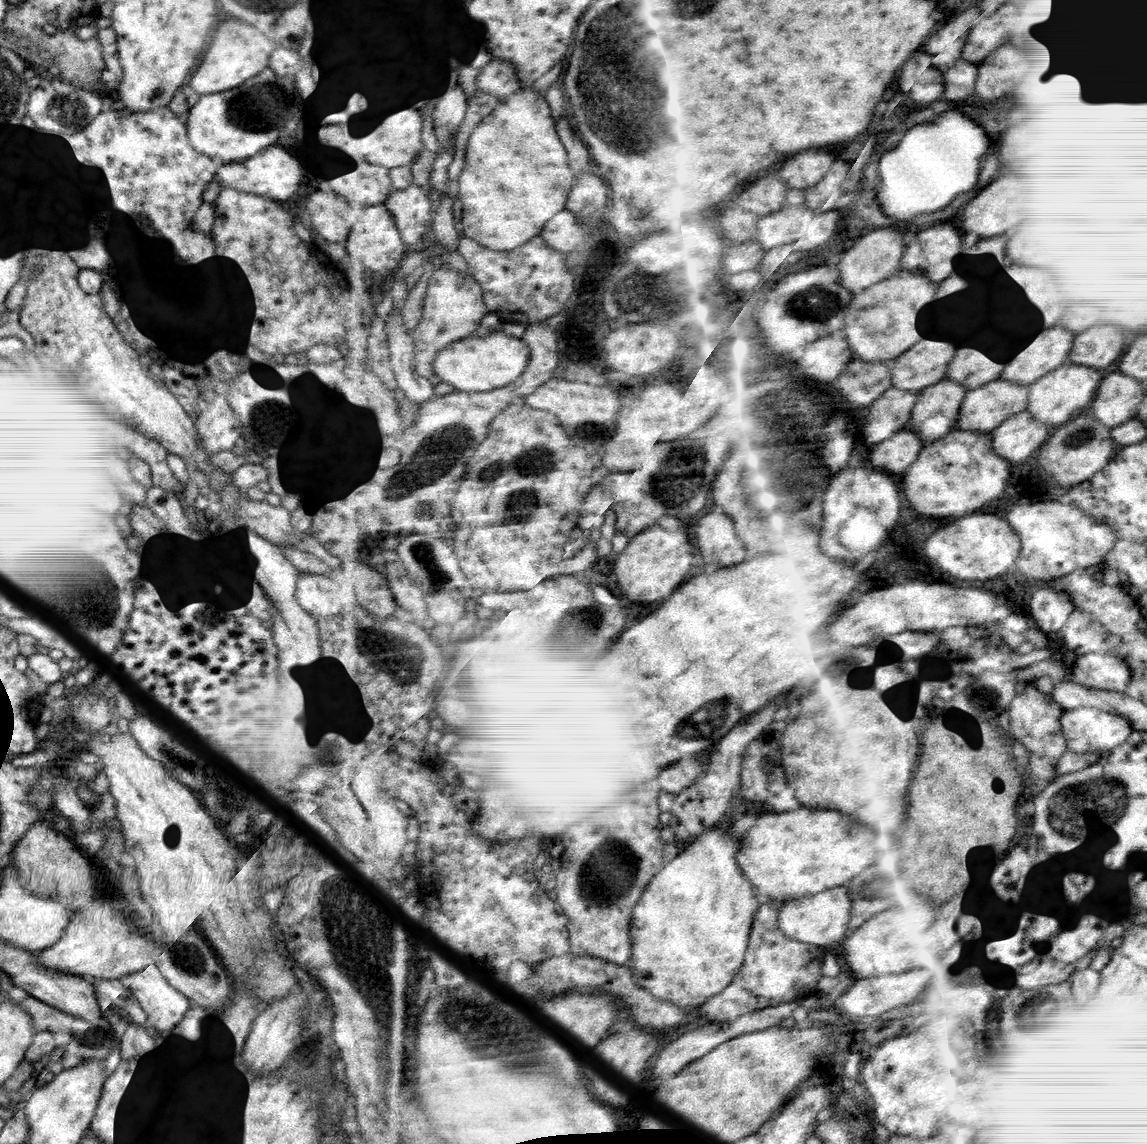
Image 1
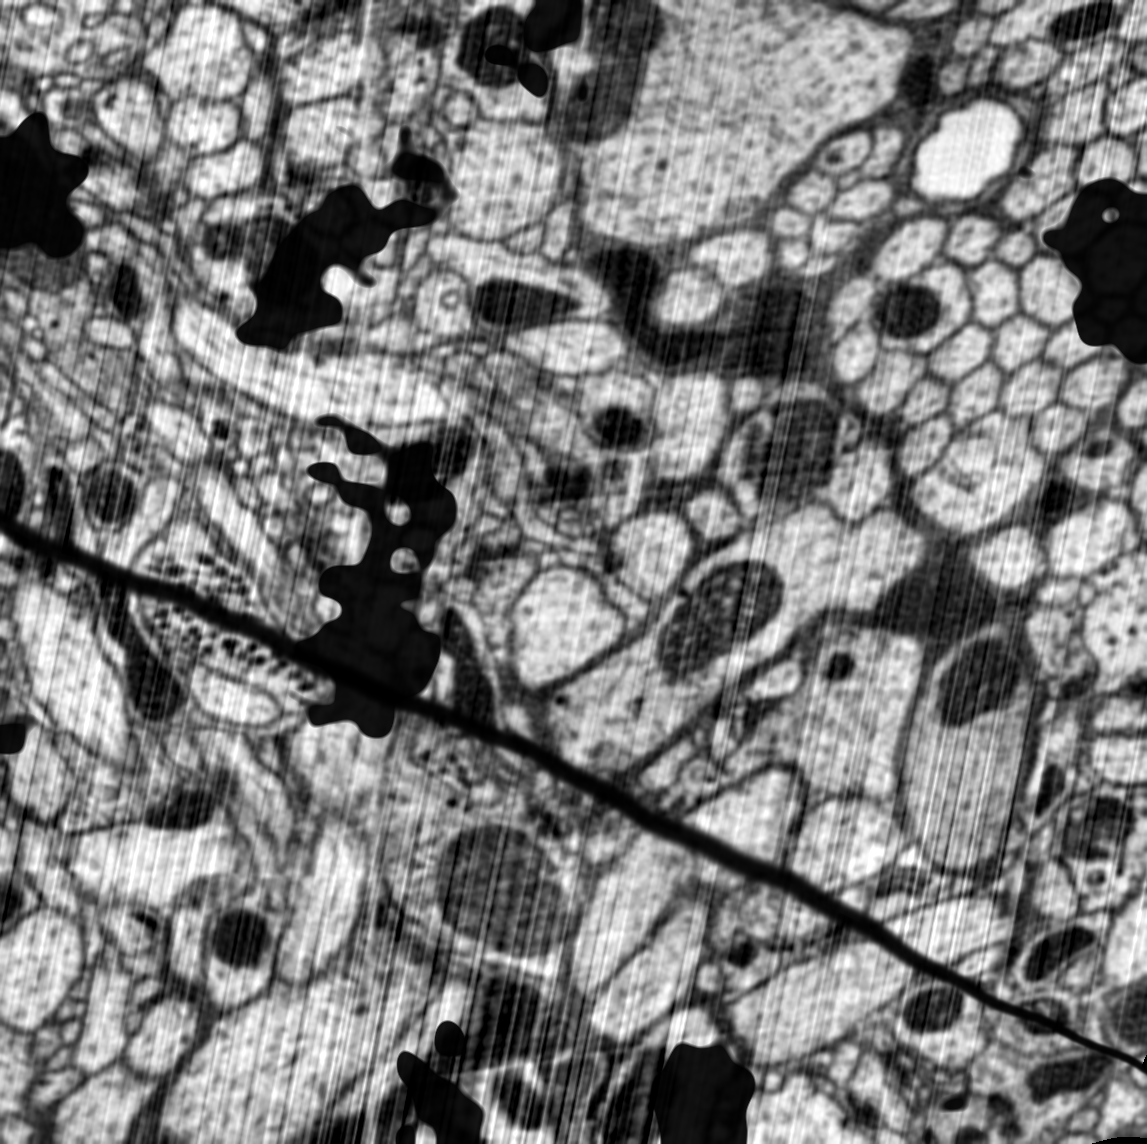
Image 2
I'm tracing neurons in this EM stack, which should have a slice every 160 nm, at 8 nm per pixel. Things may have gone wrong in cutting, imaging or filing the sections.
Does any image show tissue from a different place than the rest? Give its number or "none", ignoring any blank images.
none

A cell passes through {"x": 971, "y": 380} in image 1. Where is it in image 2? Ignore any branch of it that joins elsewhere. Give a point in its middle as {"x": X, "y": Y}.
{"x": 1022, "y": 339}

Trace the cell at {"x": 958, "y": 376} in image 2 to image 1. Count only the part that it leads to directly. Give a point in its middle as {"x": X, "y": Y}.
{"x": 927, "y": 366}

